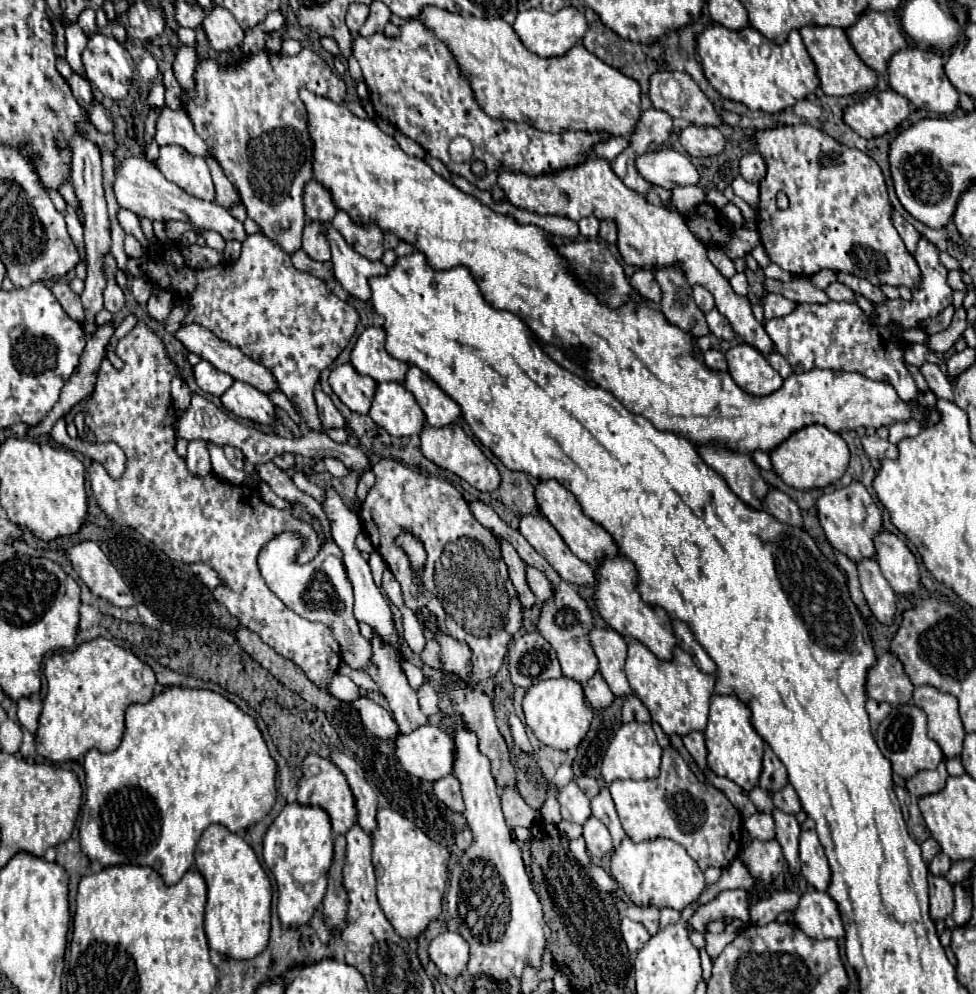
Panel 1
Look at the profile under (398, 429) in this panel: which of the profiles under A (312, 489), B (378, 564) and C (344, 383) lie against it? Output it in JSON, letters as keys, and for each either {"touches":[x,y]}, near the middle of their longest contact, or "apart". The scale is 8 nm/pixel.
{"A":"apart","B":"apart","C":{"touches":[373,398]}}

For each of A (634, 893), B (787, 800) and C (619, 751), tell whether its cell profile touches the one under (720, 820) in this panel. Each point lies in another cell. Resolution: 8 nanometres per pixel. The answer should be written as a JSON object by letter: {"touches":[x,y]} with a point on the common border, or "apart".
{"A":{"touches":[672,841]},"B":"apart","C":{"touches":[641,778]}}

